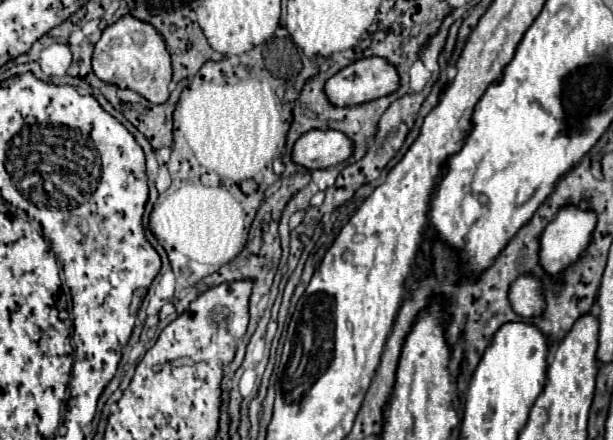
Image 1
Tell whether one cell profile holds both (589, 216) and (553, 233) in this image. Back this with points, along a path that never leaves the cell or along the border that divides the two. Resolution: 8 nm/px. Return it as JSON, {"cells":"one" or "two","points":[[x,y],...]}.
{"cells":"one","points":[[569,221]]}

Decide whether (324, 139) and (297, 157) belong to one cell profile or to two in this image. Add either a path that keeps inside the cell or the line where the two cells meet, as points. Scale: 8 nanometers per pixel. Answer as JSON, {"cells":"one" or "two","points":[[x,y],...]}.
{"cells":"one","points":[[300,146]]}

